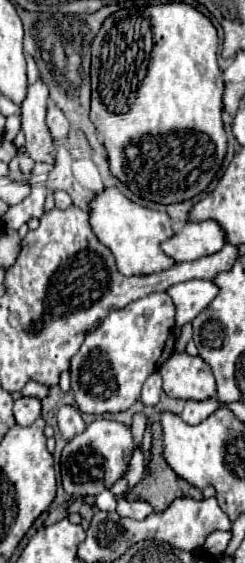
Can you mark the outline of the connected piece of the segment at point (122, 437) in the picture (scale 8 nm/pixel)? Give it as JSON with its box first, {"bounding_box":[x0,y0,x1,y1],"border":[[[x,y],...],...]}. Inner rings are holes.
{"bounding_box":[61,420,133,496],"border":[[[95,420],[91,422],[85,432],[77,434],[61,454],[61,484],[69,496],[87,496],[87,494],[101,494],[101,490],[111,488],[121,474],[125,474],[125,466],[133,452],[133,436],[129,426],[111,422],[111,420]]]}

